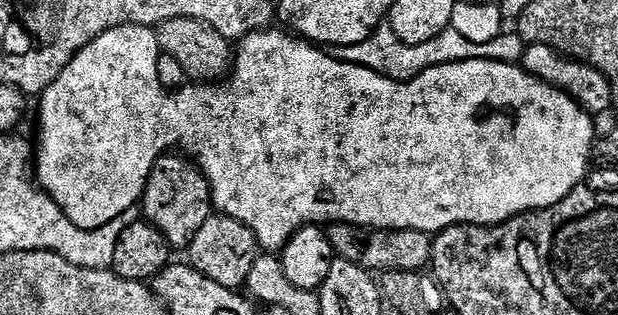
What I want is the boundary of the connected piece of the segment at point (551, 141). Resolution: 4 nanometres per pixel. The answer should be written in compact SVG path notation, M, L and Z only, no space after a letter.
M131 25L131 26L128 26L128 27L117 27L117 28L116 28L116 29L114 29L114 30L112 30L112 31L109 31L109 32L108 32L108 33L106 33L106 34L104 34L104 35L101 35L101 36L100 36L100 37L98 37L98 38L97 38L97 39L96 39L96 41L94 41L94 42L92 42L92 43L89 43L89 45L88 45L88 46L86 46L86 48L85 48L85 49L83 49L83 51L81 51L81 53L80 53L80 54L79 54L79 55L77 55L77 57L76 57L76 58L75 58L75 59L74 59L74 60L73 60L73 62L71 62L71 63L70 63L70 64L69 64L69 66L67 66L67 67L66 67L66 69L65 69L65 71L64 71L64 73L62 73L62 74L61 74L61 75L60 75L60 77L59 77L59 78L58 78L58 79L57 79L57 80L56 80L56 82L54 82L54 84L52 84L52 86L51 86L51 87L49 87L49 88L48 88L48 89L47 89L47 91L44 91L44 92L42 92L42 94L41 94L41 96L40 96L40 102L42 102L42 108L40 108L40 109L39 109L39 111L38 111L38 123L39 123L39 127L38 127L38 143L37 143L37 139L36 139L36 179L37 179L37 182L38 182L38 183L39 183L39 184L40 184L40 186L41 186L41 188L42 188L42 190L43 190L43 191L45 191L45 192L46 192L46 194L47 194L47 195L51 195L51 196L52 196L52 198L54 198L54 200L55 200L55 201L56 201L56 205L60 205L60 209L61 209L61 210L62 210L62 211L63 211L63 213L65 213L65 214L66 214L66 216L67 216L67 217L68 217L68 218L69 218L69 219L70 219L70 220L71 220L71 221L72 221L72 222L74 222L74 224L75 224L75 225L77 225L77 226L78 226L78 227L79 227L79 228L80 228L80 229L84 229L84 230L85 230L85 231L95 231L95 230L96 230L96 229L97 229L97 227L103 227L103 226L104 226L104 225L108 225L108 224L109 224L109 223L110 223L110 222L112 222L112 220L114 220L114 219L119 219L119 218L120 218L120 217L121 217L121 216L122 216L122 214L124 214L124 212L126 212L126 211L128 211L128 210L131 210L131 208L133 208L133 207L134 207L134 206L135 206L135 204L137 204L137 203L138 203L138 202L139 202L139 200L141 200L141 198L142 198L142 190L143 190L143 189L145 189L145 187L146 187L146 182L147 182L147 181L148 181L148 177L149 177L149 176L150 176L150 174L151 174L151 173L152 173L152 169L153 169L153 168L154 168L154 162L156 162L156 161L157 161L157 160L158 160L158 159L161 159L161 158L162 158L162 156L163 156L163 155L165 155L165 154L167 154L167 152L169 152L169 151L170 151L170 150L171 150L171 149L174 149L174 148L177 148L177 150L178 150L178 151L179 151L179 152L182 152L182 153L185 153L185 154L186 154L186 155L187 155L187 156L189 156L189 158L190 158L190 159L191 159L191 160L193 160L193 162L195 162L195 163L197 163L197 164L198 164L198 167L199 167L199 169L200 169L200 170L202 170L202 172L203 172L203 173L204 173L204 175L205 175L205 177L206 177L206 180L207 180L207 181L208 181L208 182L210 182L210 192L211 192L211 193L212 193L212 197L213 197L213 198L214 198L214 202L213 202L213 204L212 204L212 207L213 207L213 210L214 210L214 211L215 211L215 212L218 212L218 213L221 213L221 214L223 214L223 215L227 215L227 216L228 216L228 217L232 217L232 218L233 218L233 219L235 219L235 220L236 220L236 221L240 221L240 222L241 222L241 223L243 223L243 224L244 224L244 225L248 225L248 229L252 229L252 233L253 233L253 234L254 234L254 236L255 236L255 237L257 237L257 239L258 239L258 245L259 245L259 248L261 248L261 250L262 250L262 251L263 251L263 252L266 252L266 253L278 253L278 252L281 252L281 250L282 250L282 248L283 248L283 247L285 247L285 246L286 246L286 244L287 244L287 243L289 243L289 241L290 241L290 239L291 239L291 238L292 238L292 237L293 237L293 236L294 236L294 235L295 235L295 233L297 233L297 231L300 231L300 230L302 230L302 228L304 228L304 227L309 227L309 226L311 226L311 225L333 225L333 224L335 224L335 223L347 223L347 224L348 224L348 225L352 225L352 226L353 226L353 227L369 227L369 228L371 228L371 229L373 229L373 230L375 230L375 231L403 231L403 230L404 230L404 229L416 229L416 230L417 230L417 231L425 231L425 232L427 232L427 233L437 233L437 232L440 232L440 231L446 231L446 230L448 230L448 229L449 229L449 228L450 228L450 227L455 227L455 226L456 226L456 225L460 225L460 224L461 224L461 223L477 223L477 224L478 224L478 226L479 226L479 227L489 227L489 226L491 226L491 225L497 225L497 224L499 224L499 223L507 223L507 222L508 222L508 220L509 220L509 219L512 219L512 218L514 218L514 216L516 216L516 215L524 215L524 214L527 214L527 213L529 213L529 212L531 212L531 211L545 211L545 210L546 210L546 208L548 208L548 207L554 207L554 206L556 206L556 205L557 205L557 204L558 204L558 203L559 203L559 201L560 201L560 200L561 200L561 199L563 199L563 198L564 198L564 197L568 197L568 196L569 196L569 195L570 195L570 193L571 193L571 191L573 191L573 190L574 190L574 188L575 188L575 187L577 187L577 186L578 186L578 184L579 184L579 183L581 183L581 182L582 182L582 180L583 180L583 179L585 179L585 178L586 178L586 176L587 176L587 174L588 174L588 168L589 168L589 167L590 167L590 166L591 166L591 164L590 164L590 165L589 165L589 163L590 163L590 150L592 150L592 149L593 149L593 147L594 147L594 149L595 149L595 147L596 147L596 141L595 141L595 145L594 145L594 123L593 123L593 121L592 121L592 120L590 120L590 119L593 119L593 118L592 118L592 115L591 115L591 112L589 112L589 111L586 111L586 110L584 110L584 108L582 108L582 107L581 107L581 106L580 106L580 104L579 104L579 103L578 103L578 102L576 102L576 100L574 100L574 99L573 99L573 97L571 97L571 95L566 95L566 94L564 94L564 92L563 92L563 91L561 91L561 90L560 90L560 89L556 89L556 88L555 88L555 87L553 87L553 86L552 86L552 85L548 85L548 84L547 84L547 83L545 83L545 82L544 82L544 81L540 81L540 80L539 80L539 79L537 79L537 78L536 78L536 77L532 77L532 76L531 76L531 75L529 75L529 73L527 73L527 71L524 71L524 70L522 70L522 68L521 68L521 66L518 66L518 65L515 65L515 64L512 64L512 63L498 63L498 62L496 62L496 61L495 61L495 60L494 60L494 59L473 59L473 60L472 60L472 61L460 61L460 62L459 62L459 63L449 63L449 64L448 64L448 65L440 65L440 66L439 66L439 67L433 67L433 68L432 68L432 69L428 69L428 70L427 70L427 71L425 71L425 73L423 73L423 75L421 75L421 76L420 76L420 77L416 77L416 78L415 78L415 79L411 79L411 80L410 80L410 82L409 82L409 83L398 83L398 82L397 82L397 81L395 81L395 79L389 79L389 78L388 78L388 77L384 77L384 76L383 76L383 75L381 75L381 74L380 74L380 73L376 73L376 72L375 72L375 71L373 71L373 70L372 70L372 69L364 69L364 68L363 68L363 67L361 67L361 66L360 66L360 65L352 65L352 64L351 64L351 63L345 63L345 61L343 61L343 60L342 60L342 59L340 59L340 58L337 58L337 57L335 57L335 56L334 56L334 55L333 55L333 54L331 54L331 52L330 52L330 51L329 51L329 50L326 50L326 49L323 49L323 48L322 48L322 47L321 47L321 46L318 46L318 45L315 45L315 44L313 44L313 43L311 43L311 42L309 42L309 41L307 41L307 40L305 40L305 39L303 39L303 38L301 38L301 37L295 37L295 36L294 36L294 35L293 35L293 34L290 34L290 33L287 33L287 32L286 32L286 31L285 31L285 30L282 30L282 31L283 31L283 32L282 32L282 31L274 31L274 30L275 30L275 29L263 29L263 30L261 30L261 31L254 31L254 32L252 32L252 34L251 34L251 35L245 35L245 36L244 36L244 38L243 38L243 39L241 39L241 40L240 40L240 42L239 42L239 43L238 43L238 44L237 44L237 47L236 47L236 58L235 58L235 59L234 59L234 60L233 60L233 63L232 63L232 70L231 70L231 72L230 72L230 74L229 74L229 76L228 76L228 78L227 78L227 79L226 79L226 80L225 80L225 82L223 82L223 83L222 83L222 84L221 84L221 85L187 85L187 86L185 86L185 87L183 87L183 88L182 88L182 90L180 90L180 91L176 91L176 92L173 92L173 93L171 93L171 92L169 92L169 91L165 91L165 89L163 89L163 87L162 87L162 86L161 86L161 85L160 85L160 73L156 73L156 65L157 65L157 64L158 64L158 56L159 56L159 54L160 54L160 48L159 48L159 45L158 45L158 37L157 37L157 34L155 34L155 32L154 32L154 31L153 31L153 30L151 30L151 28L149 28L149 27L135 27L135 26L133 26L133 25Z

